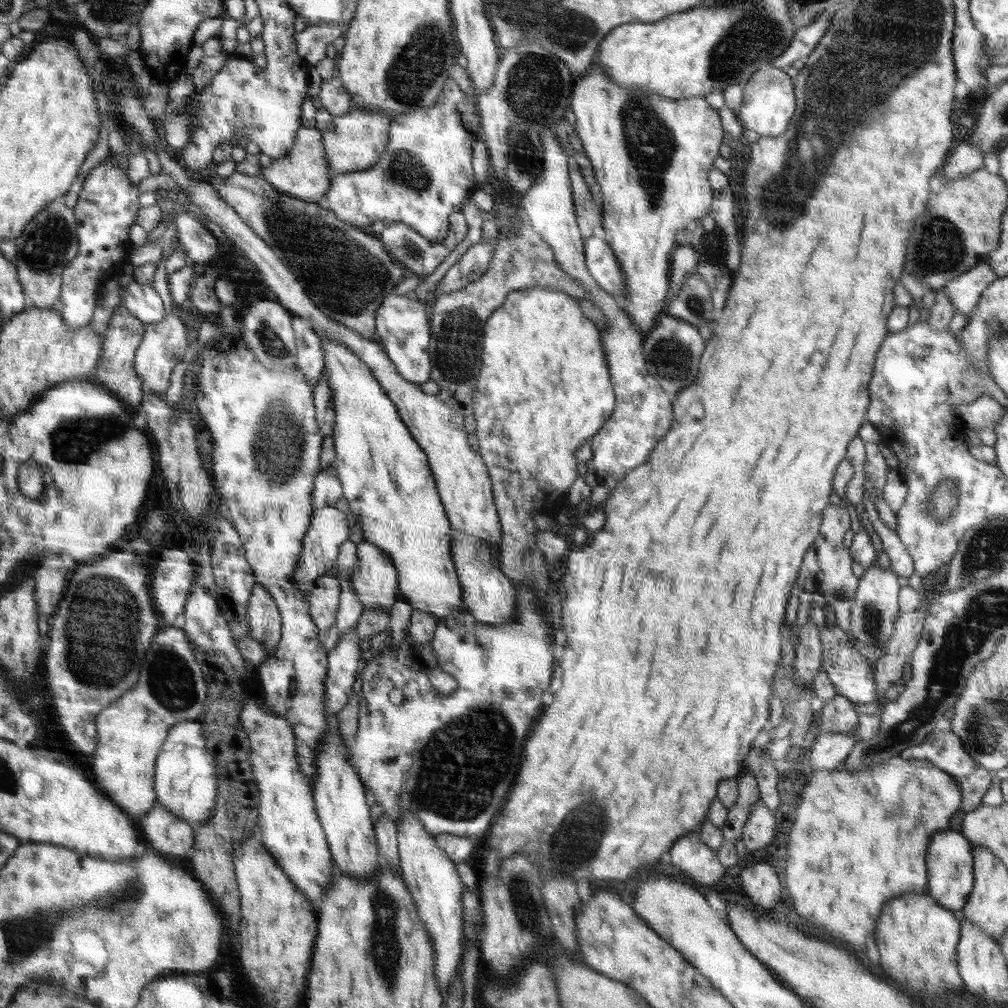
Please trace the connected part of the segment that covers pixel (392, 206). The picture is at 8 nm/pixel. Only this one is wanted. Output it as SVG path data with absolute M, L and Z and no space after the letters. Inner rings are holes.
M448 77L438 100L430 108L392 116L389 121L389 143L378 163L368 171L339 173L338 177L332 179L332 187L326 191L322 204L342 222L348 222L357 228L370 228L377 221L386 225L402 222L430 242L446 238L450 230L450 216L452 213L460 213L466 199L474 194L472 146L483 136L475 99L465 96L460 85Z

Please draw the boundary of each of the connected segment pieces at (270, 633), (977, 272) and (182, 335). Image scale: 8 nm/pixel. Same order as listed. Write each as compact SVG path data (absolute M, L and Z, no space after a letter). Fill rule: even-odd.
M262 585L253 589L248 613L251 624L249 637L266 648L265 660L270 660L281 642L281 613L273 595Z
M985 259L945 284L942 294L946 294L946 298L957 308L957 312L970 315L978 305L984 290L996 279L997 274Z
M172 311L165 314L165 317L160 322L154 324L146 323L144 330L146 332L144 332L141 344L138 345L135 366L139 377L143 380L145 395L149 395L150 393L162 395L169 387L171 372L174 366L180 364L178 358L182 358L184 352L187 352L186 330L184 330L182 320L172 313Z

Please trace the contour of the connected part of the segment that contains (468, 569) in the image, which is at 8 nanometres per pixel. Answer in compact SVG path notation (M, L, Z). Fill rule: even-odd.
M452 530L451 557L459 583L462 587L462 602L469 610L469 614L480 622L489 625L501 625L515 621L515 587L493 562L484 539Z

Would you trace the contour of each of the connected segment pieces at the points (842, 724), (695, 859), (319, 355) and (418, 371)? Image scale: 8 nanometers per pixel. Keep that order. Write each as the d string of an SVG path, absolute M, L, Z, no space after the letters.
M837 695L830 703L825 704L820 716L820 730L856 732L859 714L854 710L852 702L844 696Z
M700 829L677 838L669 853L672 865L685 872L695 883L710 889L714 890L713 885L725 873L725 868L718 861L717 852L702 843Z
M292 314L291 317L297 346L295 364L298 370L305 374L309 385L314 388L317 385L318 377L326 366L321 340L312 330L308 320L296 314Z
M390 293L375 312L375 332L380 336L380 345L395 364L398 372L406 380L418 384L431 379L428 313L432 316L432 309L426 308L413 295L398 296L394 293Z

